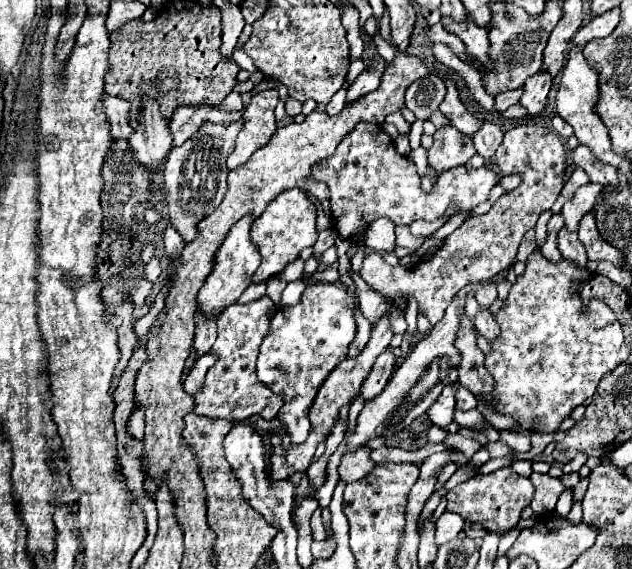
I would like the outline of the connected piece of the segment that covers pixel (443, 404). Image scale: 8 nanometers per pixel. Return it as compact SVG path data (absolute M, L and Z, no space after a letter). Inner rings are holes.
M447 385L437 397L437 401L427 409L427 417L433 425L445 429L453 421L453 413L455 413L455 385Z

